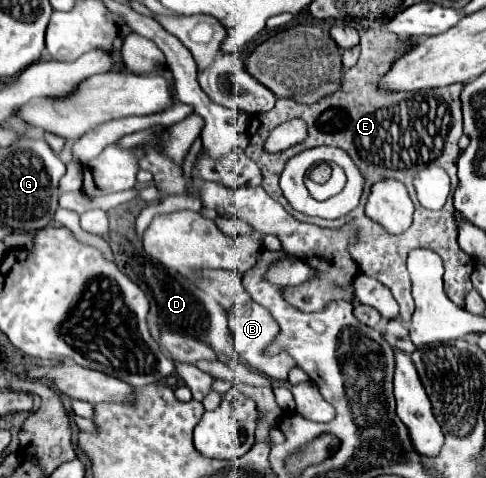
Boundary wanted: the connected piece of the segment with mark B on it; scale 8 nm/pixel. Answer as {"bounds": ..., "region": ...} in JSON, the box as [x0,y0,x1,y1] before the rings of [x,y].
{"bounds":[227,303,296,381],"region":[[[252,303],[252,305],[242,305],[242,307],[236,307],[236,309],[229,309],[227,314],[233,345],[239,357],[246,361],[252,369],[256,369],[256,371],[260,371],[260,373],[264,373],[264,375],[268,375],[272,379],[286,381],[290,369],[296,367],[296,361],[286,351],[280,351],[278,355],[270,355],[270,357],[266,355],[266,347],[280,333],[280,327],[276,325],[276,321],[268,313],[268,309],[264,309],[258,303]]]}

